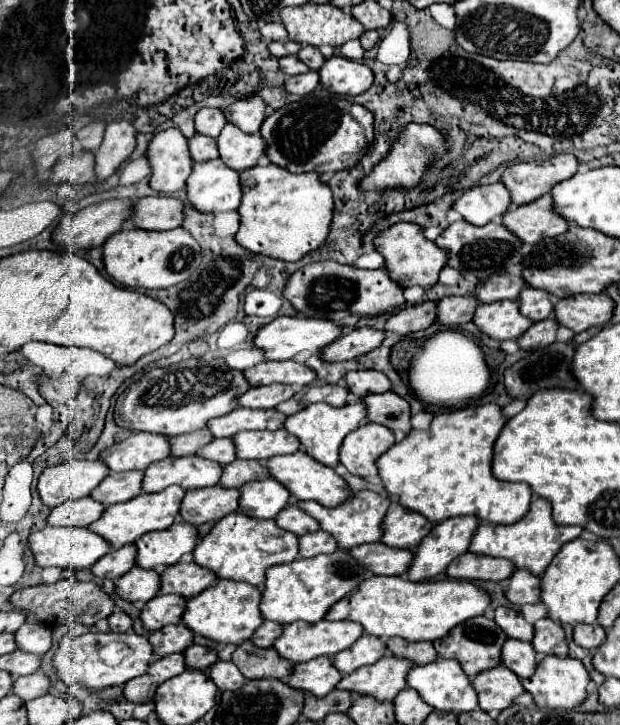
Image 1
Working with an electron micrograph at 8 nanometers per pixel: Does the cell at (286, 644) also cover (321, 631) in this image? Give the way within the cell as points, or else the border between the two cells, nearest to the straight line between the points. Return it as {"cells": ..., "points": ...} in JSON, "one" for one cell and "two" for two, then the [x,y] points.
{"cells":"one","points":[[303,638]]}

